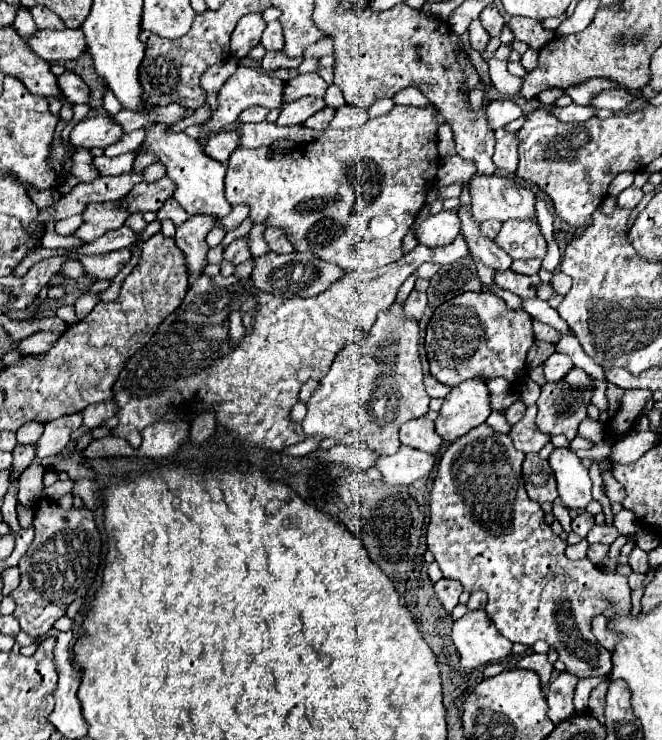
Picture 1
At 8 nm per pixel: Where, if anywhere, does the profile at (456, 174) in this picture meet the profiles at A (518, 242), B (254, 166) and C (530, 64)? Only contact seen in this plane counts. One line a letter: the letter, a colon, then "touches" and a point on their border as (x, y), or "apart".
A: apart
B: touches (437, 170)
C: apart

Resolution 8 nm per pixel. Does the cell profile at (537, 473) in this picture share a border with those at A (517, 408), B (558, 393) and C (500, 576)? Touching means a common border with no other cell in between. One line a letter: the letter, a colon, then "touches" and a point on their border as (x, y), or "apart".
A: apart
B: apart
C: touches (524, 483)

